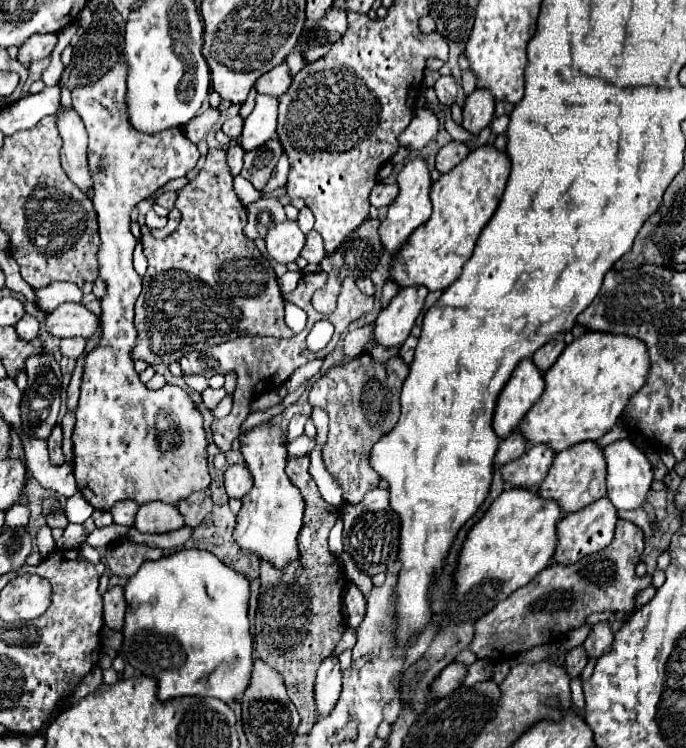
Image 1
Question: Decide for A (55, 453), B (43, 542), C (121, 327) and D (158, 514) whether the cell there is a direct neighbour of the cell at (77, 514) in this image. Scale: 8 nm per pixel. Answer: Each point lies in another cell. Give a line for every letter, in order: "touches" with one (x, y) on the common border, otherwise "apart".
A: apart
B: apart
C: touches (86, 499)
D: apart

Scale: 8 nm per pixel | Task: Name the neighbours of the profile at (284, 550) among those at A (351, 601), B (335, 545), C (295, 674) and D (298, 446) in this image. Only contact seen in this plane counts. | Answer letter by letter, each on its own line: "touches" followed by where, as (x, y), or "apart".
A: apart
B: apart
C: touches (303, 511)
D: touches (286, 450)

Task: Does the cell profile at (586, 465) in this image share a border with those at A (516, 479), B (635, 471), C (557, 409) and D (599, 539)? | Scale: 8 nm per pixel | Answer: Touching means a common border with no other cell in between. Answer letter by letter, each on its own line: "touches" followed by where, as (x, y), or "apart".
A: touches (548, 471)
B: touches (606, 471)
C: touches (576, 444)
D: touches (584, 506)

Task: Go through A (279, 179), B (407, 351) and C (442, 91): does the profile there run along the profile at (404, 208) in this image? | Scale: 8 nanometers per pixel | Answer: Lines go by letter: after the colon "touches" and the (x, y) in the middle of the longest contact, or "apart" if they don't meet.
A: apart
B: apart
C: apart

